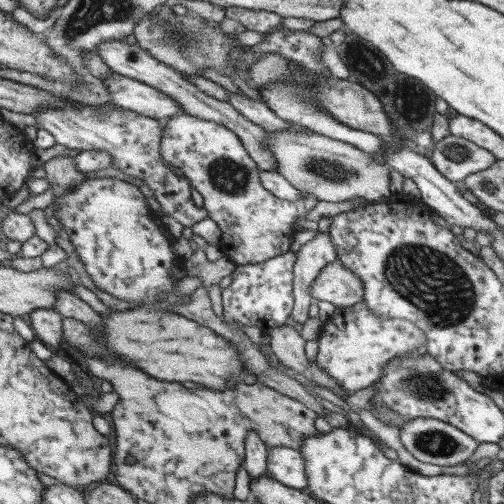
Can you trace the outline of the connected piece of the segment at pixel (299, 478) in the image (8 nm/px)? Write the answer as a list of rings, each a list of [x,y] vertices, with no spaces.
[[[277,446],[267,448],[267,454],[266,468],[271,478],[287,488],[307,492],[304,461],[298,450]]]

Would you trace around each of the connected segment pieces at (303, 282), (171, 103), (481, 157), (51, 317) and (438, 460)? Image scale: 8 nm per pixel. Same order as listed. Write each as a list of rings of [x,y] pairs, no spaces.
[[[320,231],[295,252],[295,263],[292,266],[293,308],[289,323],[297,328],[308,319],[307,309],[314,303],[309,295],[311,282],[319,271],[335,258],[333,243],[327,239],[327,233]]]
[[[112,73],[105,78],[109,101],[127,111],[151,119],[165,120],[178,114],[179,104],[153,86]]]
[[[451,134],[432,139],[426,155],[435,170],[452,183],[489,167],[497,159],[485,148]]]
[[[37,308],[25,318],[35,338],[41,343],[63,347],[62,316],[57,311],[51,308]]]
[[[414,418],[399,428],[403,448],[417,461],[435,466],[456,466],[466,461],[477,448],[478,442],[461,430],[433,418]]]

